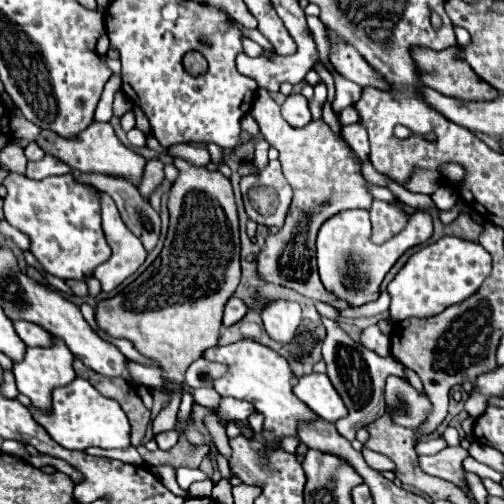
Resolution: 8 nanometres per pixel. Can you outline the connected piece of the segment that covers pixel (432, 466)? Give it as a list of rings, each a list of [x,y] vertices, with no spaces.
[[[447,446],[435,456],[419,456],[419,464],[431,476],[439,476],[447,482],[453,482],[459,488],[469,488],[465,480],[465,470],[461,470],[461,462],[465,456],[467,450],[463,450],[461,446],[457,448]]]

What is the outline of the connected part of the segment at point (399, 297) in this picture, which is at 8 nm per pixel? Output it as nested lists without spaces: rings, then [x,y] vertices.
[[[443,236],[435,244],[429,244],[415,252],[407,264],[399,270],[395,280],[387,286],[391,294],[391,320],[401,322],[405,318],[429,318],[441,314],[447,306],[467,300],[491,272],[491,254],[475,242],[455,236]]]

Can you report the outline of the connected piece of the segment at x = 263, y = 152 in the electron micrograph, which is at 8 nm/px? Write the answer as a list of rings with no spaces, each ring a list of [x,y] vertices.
[[[259,138],[257,144],[255,144],[255,156],[253,156],[253,160],[257,164],[257,172],[261,172],[269,162],[267,160],[267,150],[269,150],[269,144],[265,142],[265,138]]]

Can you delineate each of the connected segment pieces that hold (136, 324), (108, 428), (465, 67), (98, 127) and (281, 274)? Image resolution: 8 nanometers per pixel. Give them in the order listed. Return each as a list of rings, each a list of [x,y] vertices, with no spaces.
[[[175,158],[175,168],[179,176],[167,200],[169,232],[161,254],[123,294],[101,300],[95,318],[109,336],[129,340],[145,358],[157,360],[169,382],[177,384],[173,398],[181,400],[185,370],[207,348],[217,346],[225,302],[241,278],[241,244],[231,182],[183,158]]]
[[[75,378],[67,386],[59,386],[53,390],[53,404],[51,412],[39,410],[35,406],[29,406],[31,416],[37,424],[41,424],[47,434],[61,446],[69,450],[87,450],[91,446],[99,448],[127,448],[129,442],[129,420],[123,408],[105,396],[101,396],[87,380]]]
[[[411,48],[411,56],[413,56],[413,62],[417,66],[417,72],[421,76],[421,82],[425,86],[431,86],[433,90],[439,90],[441,94],[447,94],[447,96],[453,96],[453,98],[461,98],[465,102],[469,100],[491,100],[497,96],[497,90],[491,88],[487,82],[483,82],[471,68],[467,62],[459,60],[455,56],[455,48],[447,48],[443,52],[433,52],[429,48]]]
[[[93,122],[83,132],[79,132],[75,138],[61,138],[59,134],[55,134],[51,130],[43,130],[35,138],[35,142],[39,144],[39,148],[45,154],[51,154],[51,156],[63,160],[73,170],[79,170],[79,172],[99,172],[99,174],[109,174],[109,176],[123,176],[123,178],[131,180],[133,184],[139,184],[143,168],[145,168],[145,162],[147,162],[143,156],[139,156],[137,152],[127,148],[115,136],[111,124],[101,124],[101,122]]]
[[[263,88],[257,90],[249,114],[259,124],[259,132],[267,138],[267,142],[279,150],[283,174],[295,192],[285,224],[279,228],[277,234],[267,236],[263,250],[257,256],[259,278],[275,282],[277,286],[297,290],[311,300],[321,300],[329,304],[337,298],[327,292],[319,280],[315,262],[315,238],[323,222],[331,216],[351,208],[371,208],[373,196],[361,174],[361,162],[353,156],[349,144],[339,134],[335,134],[323,120],[311,120],[303,128],[289,126],[281,116],[281,108]]]

